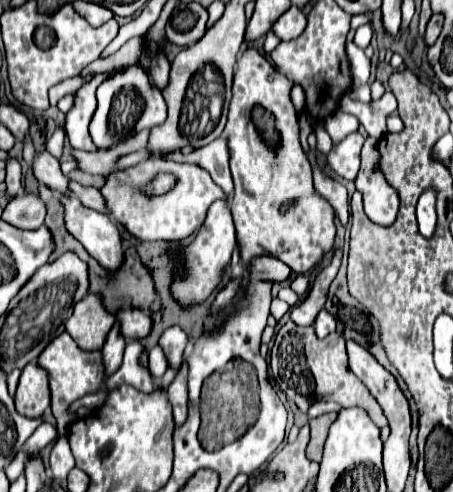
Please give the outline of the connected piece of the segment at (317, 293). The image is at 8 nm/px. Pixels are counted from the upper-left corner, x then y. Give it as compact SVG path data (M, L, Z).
M337 250L335 256L333 256L333 260L331 260L331 264L325 266L325 268L317 274L317 278L315 278L315 282L313 282L313 286L311 286L307 298L305 298L303 302L299 302L299 304L291 310L291 320L293 320L295 324L299 324L299 326L311 326L311 324L315 322L317 314L319 314L319 312L323 310L323 306L325 306L327 290L329 290L333 278L337 276L339 264L341 264L341 250Z

